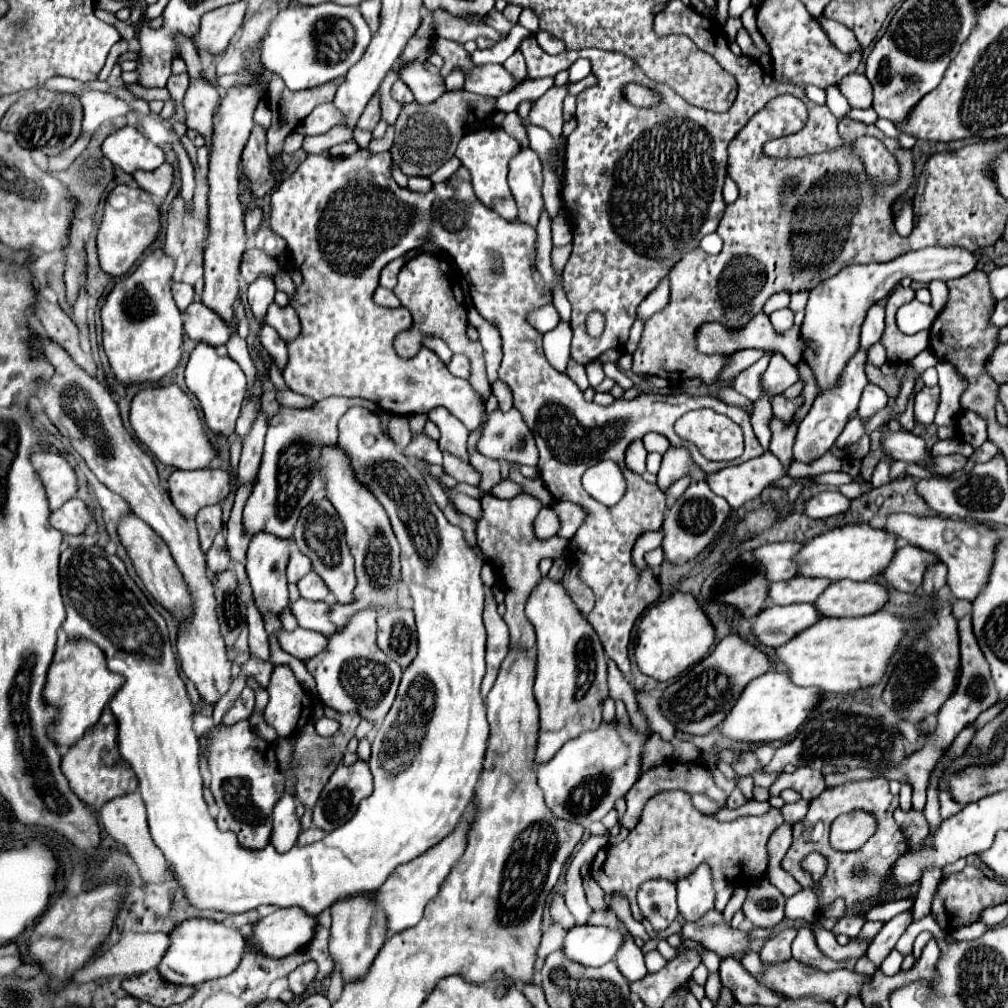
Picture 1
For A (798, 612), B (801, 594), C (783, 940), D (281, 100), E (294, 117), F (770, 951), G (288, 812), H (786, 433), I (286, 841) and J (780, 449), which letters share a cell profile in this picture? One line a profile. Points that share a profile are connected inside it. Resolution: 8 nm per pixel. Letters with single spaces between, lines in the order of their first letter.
A
B
C F
D E
G I
H J

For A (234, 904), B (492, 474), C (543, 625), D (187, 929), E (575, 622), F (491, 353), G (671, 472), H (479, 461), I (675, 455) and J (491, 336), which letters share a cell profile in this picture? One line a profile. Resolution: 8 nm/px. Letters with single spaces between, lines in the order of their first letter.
A
B H
C E
D
F J
G I

